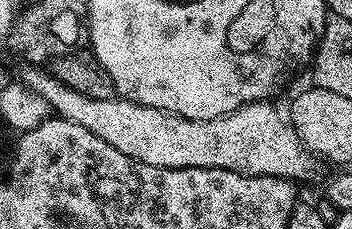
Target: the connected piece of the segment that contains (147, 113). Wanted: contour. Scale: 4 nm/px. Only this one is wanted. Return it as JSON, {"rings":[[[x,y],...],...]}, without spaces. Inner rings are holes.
{"rings":[[[26,68],[20,75],[21,81],[32,92],[44,96],[51,111],[61,121],[80,124],[80,128],[88,128],[92,136],[100,136],[107,144],[112,144],[116,152],[124,152],[137,162],[152,164],[156,168],[224,168],[237,174],[247,174],[253,178],[314,178],[321,172],[323,163],[306,149],[299,138],[289,113],[273,101],[249,102],[236,112],[220,116],[216,120],[188,120],[175,114],[164,112],[160,108],[152,108],[144,104],[136,104],[127,98],[117,96],[108,100],[92,100],[92,96],[84,96],[84,92],[76,92],[76,88],[68,88],[46,68]]]}

